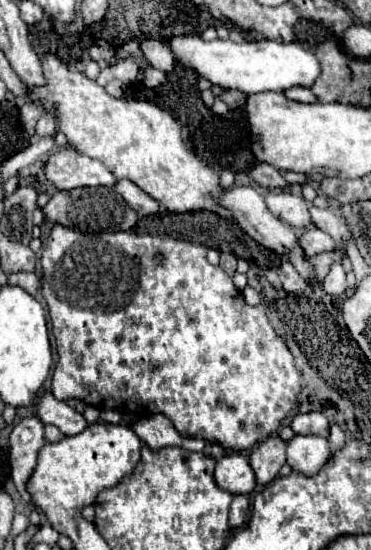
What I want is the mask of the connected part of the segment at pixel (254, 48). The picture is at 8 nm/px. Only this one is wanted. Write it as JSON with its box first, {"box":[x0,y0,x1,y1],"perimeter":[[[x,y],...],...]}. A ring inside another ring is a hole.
{"box":[168,35,320,95],"perimeter":[[[174,35],[170,37],[168,47],[174,55],[174,61],[184,69],[198,73],[212,85],[218,85],[222,89],[236,89],[246,95],[262,91],[284,91],[294,85],[310,87],[320,73],[316,55],[298,43],[276,43],[268,39],[234,43],[230,39],[218,37],[204,41],[200,35]]]}

